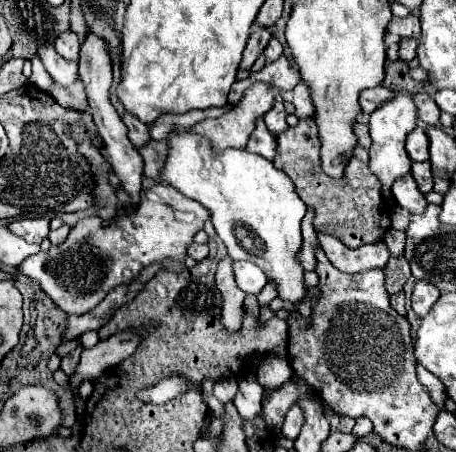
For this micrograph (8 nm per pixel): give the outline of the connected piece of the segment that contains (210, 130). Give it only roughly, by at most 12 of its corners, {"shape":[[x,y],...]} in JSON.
{"shape":[[255,81],[219,119],[191,131],[217,149],[243,149],[273,107],[273,85]]}

